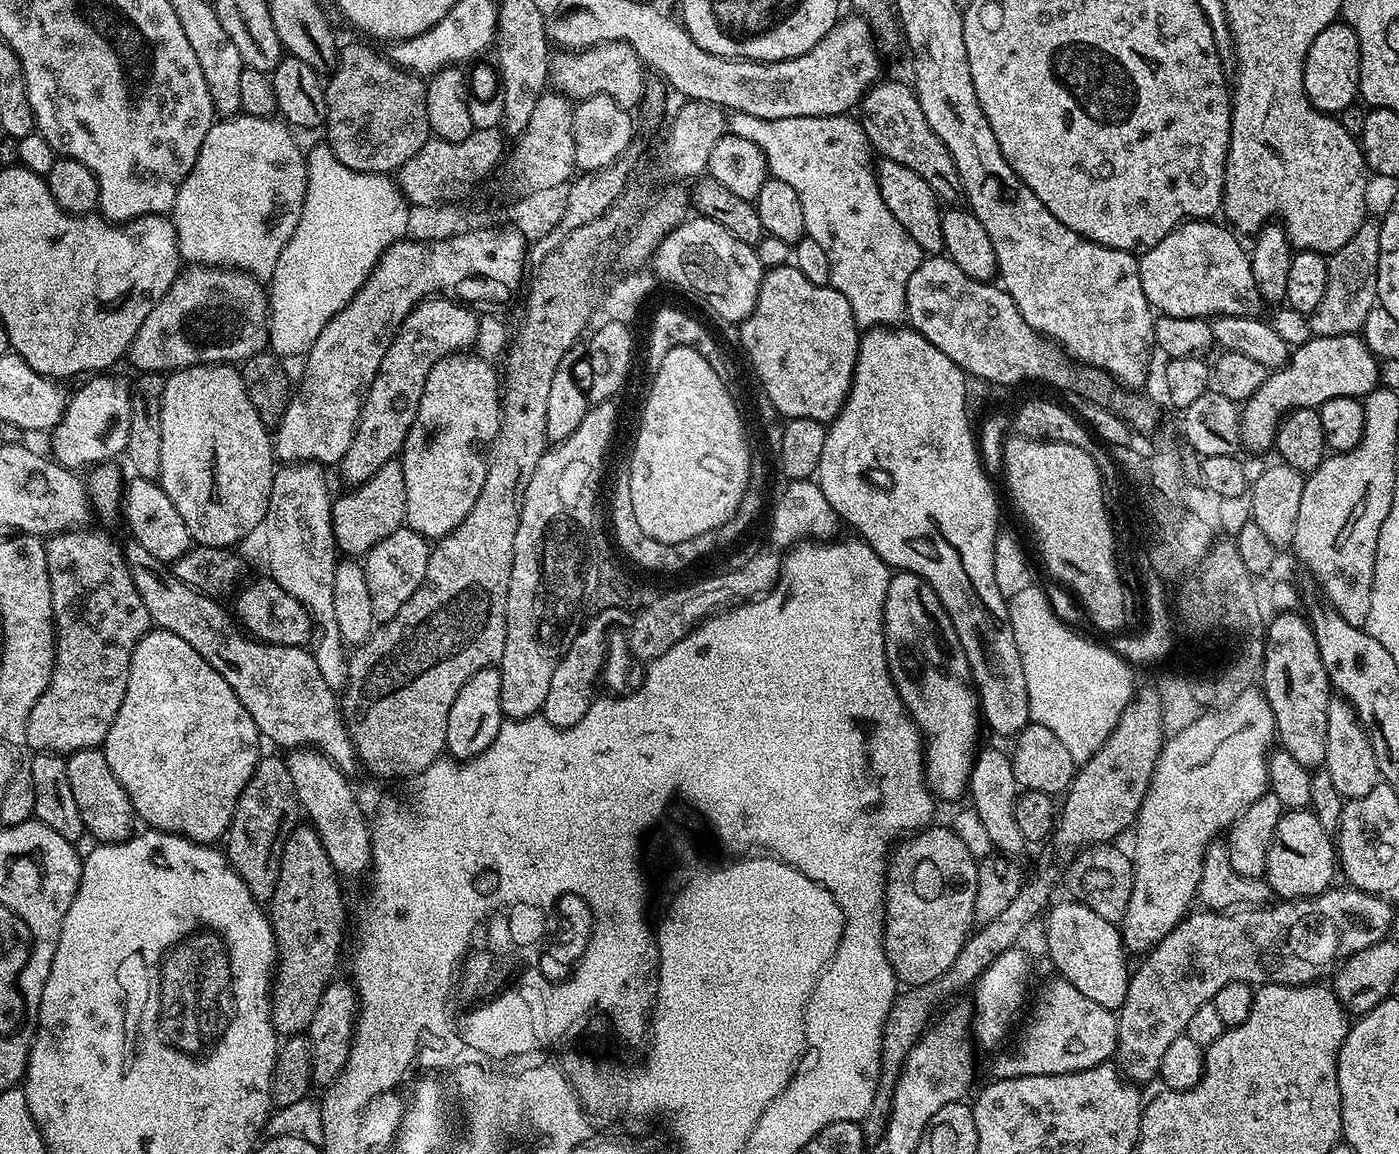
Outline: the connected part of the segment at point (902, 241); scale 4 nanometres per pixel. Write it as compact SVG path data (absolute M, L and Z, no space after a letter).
M741 112L731 113L726 120L726 128L731 135L738 138L746 138L749 142L754 142L754 146L758 146L758 150L762 150L762 154L768 163L769 173L775 179L787 182L798 194L798 199L802 201L802 218L804 219L805 233L814 238L814 242L822 245L822 250L826 250L826 258L830 258L830 284L831 287L837 288L838 291L846 298L846 302L850 302L850 310L856 316L856 323L861 329L879 329L881 326L896 326L905 319L906 316L906 282L910 282L910 274L914 274L914 270L918 270L922 259L922 253L918 242L914 242L914 238L910 238L910 234L906 234L906 230L902 230L902 226L898 226L898 218L894 218L894 214L890 214L890 210L886 208L886 203L882 200L879 193L879 184L876 181L876 169L874 167L874 149L868 143L868 136L864 132L864 125L859 119L853 118L851 115L842 116L807 116L806 118L754 118L750 114L742 114Z

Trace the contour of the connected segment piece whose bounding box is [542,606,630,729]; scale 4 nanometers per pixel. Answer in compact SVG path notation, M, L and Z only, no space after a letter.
M607 607L602 609L596 617L593 615L576 633L570 650L566 650L558 666L554 666L554 675L550 678L550 691L546 694L542 715L544 720L553 724L555 728L566 729L582 722L586 710L590 710L592 705L594 699L592 691L596 688L596 680L598 684L604 671L604 657L610 644L608 631L618 627L619 624L629 623L630 616L623 612L625 610L623 607Z

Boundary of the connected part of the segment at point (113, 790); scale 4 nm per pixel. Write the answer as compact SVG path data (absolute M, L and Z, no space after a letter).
M100 748L78 750L67 757L67 762L70 791L74 794L74 803L78 805L78 814L82 814L85 833L102 844L120 844L133 835L132 823L137 823L138 817L132 811L132 803L122 782L114 778L114 770L110 770L110 762L106 762L103 751Z

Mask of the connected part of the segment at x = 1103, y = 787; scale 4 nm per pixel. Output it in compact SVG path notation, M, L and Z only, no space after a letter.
M1137 691L1120 715L1120 723L1106 738L1104 747L1085 764L1079 765L1072 787L1063 797L1064 813L1059 813L1055 825L1057 846L1068 848L1071 844L1088 846L1093 842L1112 842L1119 832L1127 828L1129 831L1135 825L1142 798L1146 798L1165 739L1166 727L1159 695L1155 691Z

